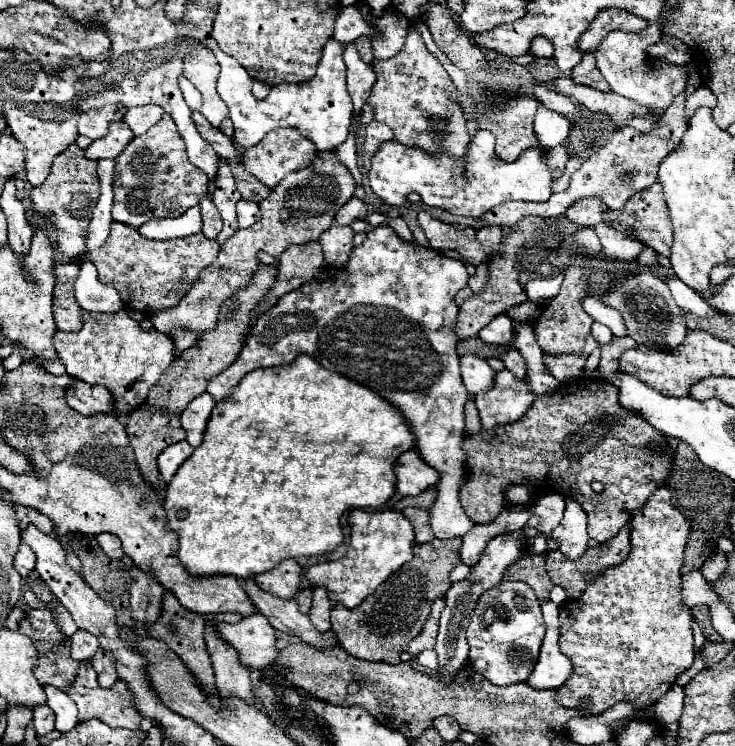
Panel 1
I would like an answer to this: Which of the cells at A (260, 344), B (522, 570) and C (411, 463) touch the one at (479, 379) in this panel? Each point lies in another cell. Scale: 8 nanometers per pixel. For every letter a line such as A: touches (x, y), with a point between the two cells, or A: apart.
A: touches (461, 377)
B: apart
C: apart

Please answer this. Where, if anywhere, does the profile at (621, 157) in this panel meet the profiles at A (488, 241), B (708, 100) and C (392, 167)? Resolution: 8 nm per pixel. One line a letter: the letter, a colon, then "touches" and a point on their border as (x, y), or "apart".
A: touches (490, 224)
B: touches (684, 109)
C: touches (515, 200)

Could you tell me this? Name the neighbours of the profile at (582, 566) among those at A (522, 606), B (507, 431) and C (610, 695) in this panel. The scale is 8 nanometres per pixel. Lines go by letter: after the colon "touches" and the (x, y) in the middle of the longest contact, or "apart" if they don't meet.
A: apart
B: touches (615, 534)
C: touches (607, 568)

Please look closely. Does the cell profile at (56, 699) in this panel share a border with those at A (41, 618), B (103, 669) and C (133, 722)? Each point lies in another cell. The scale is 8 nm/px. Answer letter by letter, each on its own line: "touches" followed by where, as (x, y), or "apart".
A: touches (55, 687)
B: apart
C: touches (76, 705)

